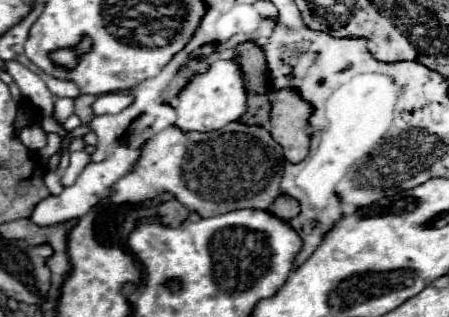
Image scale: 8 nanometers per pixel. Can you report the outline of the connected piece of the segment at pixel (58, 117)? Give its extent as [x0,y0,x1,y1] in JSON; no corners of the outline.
[52,99,74,123]

